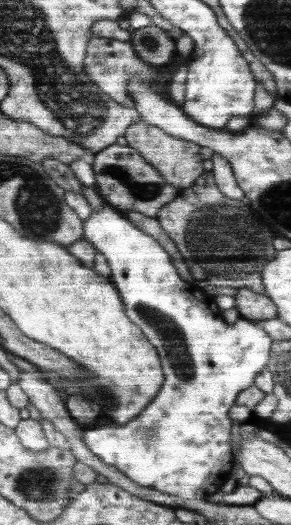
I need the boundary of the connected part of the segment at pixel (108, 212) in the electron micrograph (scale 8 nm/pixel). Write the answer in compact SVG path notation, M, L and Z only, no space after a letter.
M104 201L104 204L103 204L103 205L101 205L101 209L99 209L99 210L98 210L98 211L94 211L94 210L93 210L93 213L92 213L92 215L91 215L91 217L89 217L89 218L87 218L87 221L84 221L84 222L83 222L83 232L84 232L84 233L83 233L83 236L82 236L82 237L85 237L85 240L87 240L87 242L90 242L90 243L91 243L91 244L92 244L92 245L93 245L93 246L94 246L94 248L95 248L95 249L97 249L97 251L99 251L99 254L102 254L102 255L103 255L103 256L104 256L104 257L105 257L105 258L106 258L106 260L107 260L107 263L108 263L108 264L109 264L109 267L110 267L110 272L111 272L111 276L110 276L110 277L111 277L111 280L112 280L112 281L113 281L113 282L114 282L114 283L115 283L115 286L116 286L116 287L119 287L119 289L118 289L118 291L119 291L119 294L120 294L120 295L123 295L123 297L122 297L122 299L123 299L123 301L125 301L125 303L127 303L127 305L126 305L126 307L127 307L127 309L126 309L126 313L127 313L127 315L131 315L131 317L130 317L130 318L131 318L131 321L132 321L132 322L135 322L135 325L138 325L138 326L139 326L139 327L140 327L140 328L141 328L141 329L142 329L142 332L143 332L143 333L145 333L145 334L146 334L146 337L147 337L147 338L148 338L148 339L149 339L149 340L150 340L150 341L153 341L153 343L155 343L155 345L154 345L154 346L155 346L155 347L159 347L159 349L156 349L156 350L157 350L157 351L158 351L158 354L159 354L159 357L160 357L160 358L161 358L161 363L163 363L163 365L162 365L162 369L163 369L163 370L164 370L164 371L165 371L165 383L163 383L163 385L162 385L162 389L161 389L161 391L159 391L159 392L158 392L158 395L157 395L157 396L155 396L155 397L154 397L154 399L153 399L153 401L151 401L151 403L150 403L150 405L148 405L148 407L147 407L147 408L146 408L146 409L144 409L144 411L143 411L143 413L141 413L141 414L140 414L140 415L139 415L139 416L137 416L137 417L136 417L136 418L135 418L135 419L134 419L134 420L131 420L131 421L128 421L128 422L127 422L127 423L122 423L122 424L120 424L120 423L117 423L117 422L112 422L112 423L109 423L109 424L105 424L105 425L94 425L94 424L93 424L93 423L91 423L91 425L89 425L89 424L85 424L85 425L84 425L84 426L83 426L83 425L80 425L80 426L81 426L81 428L82 428L82 439L84 439L84 444L85 444L85 445L87 445L87 446L88 446L88 448L89 448L89 449L90 449L90 450L91 450L91 451L92 451L92 452L93 452L93 453L94 453L94 454L95 454L95 455L96 455L96 456L97 456L97 457L100 457L100 458L101 458L101 459L102 459L102 460L103 460L103 461L104 461L104 462L105 462L105 463L107 463L107 465L112 465L112 466L113 466L113 467L116 467L116 468L117 468L117 469L118 469L118 470L119 470L119 471L121 471L121 473L123 473L123 475L126 475L126 476L127 476L127 477L128 477L128 478L129 478L129 479L130 479L130 480L131 480L131 481L134 481L134 482L135 482L135 483L136 483L136 484L137 484L137 485L141 485L141 487L143 487L143 486L145 486L145 487L148 487L148 488L151 488L151 489L156 489L156 490L159 490L159 493L167 493L167 495L173 495L173 497L177 497L177 499L178 499L178 500L179 500L179 501L180 501L180 503L179 503L179 504L178 504L178 505L175 505L175 506L174 506L174 507L171 507L171 508L173 508L173 509L174 509L174 508L175 508L175 507L176 507L176 506L181 506L181 505L182 505L182 504L183 504L183 503L185 503L185 502L186 502L186 501L187 501L187 499L195 499L195 500L197 500L197 499L207 499L207 495L213 495L213 493L217 493L217 491L220 491L220 489L221 489L221 485L223 485L223 484L224 484L224 483L225 483L225 481L227 481L227 479L228 479L228 478L229 478L229 471L232 471L232 469L231 469L231 467L233 467L233 453L231 453L231 440L230 440L230 435L231 435L231 420L232 420L232 419L229 419L229 414L228 414L228 413L229 413L229 409L231 409L231 406L232 406L232 405L235 405L235 404L236 404L236 403L235 403L235 398L236 398L236 397L237 397L237 394L238 394L238 393L241 393L241 391L243 391L243 389L247 389L247 387L251 387L251 385L253 385L253 384L254 384L254 381L255 381L255 377L257 377L257 376L258 376L258 375L259 375L259 373L261 373L261 372L262 372L262 371L263 371L263 370L264 370L264 369L265 369L265 368L266 368L266 367L267 367L267 365L268 365L268 364L269 364L269 361L270 361L270 356L271 356L271 347L272 347L272 343L273 343L273 341L272 341L272 339L271 339L271 336L270 336L270 335L269 335L269 334L268 334L268 333L267 333L267 332L266 332L266 331L265 331L265 330L264 330L264 329L263 329L263 328L262 328L262 327L261 327L261 326L260 326L260 325L259 325L259 323L256 323L256 322L252 322L252 321L251 321L251 320L246 320L246 319L245 319L245 318L243 318L243 317L240 317L240 318L239 318L239 319L238 319L238 320L237 320L237 321L235 321L235 322L233 322L233 323L230 323L230 322L227 322L227 321L226 321L226 320L225 320L225 316L224 316L224 313L223 313L223 311L222 311L222 310L220 310L220 309L219 309L219 306L218 306L218 304L217 304L217 301L216 301L216 298L214 298L214 297L213 297L213 295L211 295L211 297L209 297L209 295L207 295L207 293L205 293L205 291L201 291L201 289L195 289L195 287L193 287L193 283L192 283L192 280L190 280L190 281L183 281L183 279L182 279L182 277L181 277L181 275L180 275L180 274L179 274L179 273L178 273L178 268L177 268L177 267L176 267L176 266L175 266L175 265L174 265L174 262L173 262L173 259L172 259L172 258L171 258L171 257L170 257L170 255L169 255L169 254L168 254L168 253L167 253L167 250L166 250L166 249L163 249L163 246L162 246L162 245L159 245L159 242L158 242L158 241L155 241L155 238L154 238L154 237L151 237L151 235L147 235L147 233L143 233L143 230L139 230L139 229L137 229L137 227L135 227L135 225L134 225L134 223L133 223L133 222L131 222L131 221L130 221L130 218L127 218L127 217L126 217L126 215L125 215L125 213L123 213L123 212L120 212L120 211L119 211L119 209L117 209L117 208L115 208L115 207L113 207L113 206L111 206L111 205L110 205L110 203L109 203L109 202L105 202L105 201Z

